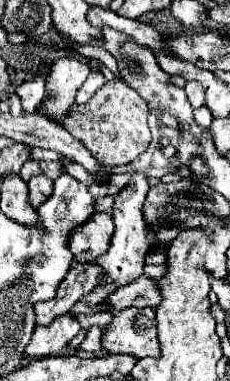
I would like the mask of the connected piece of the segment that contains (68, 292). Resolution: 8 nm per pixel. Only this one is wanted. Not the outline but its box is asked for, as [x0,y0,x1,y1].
[37,263,103,325]

